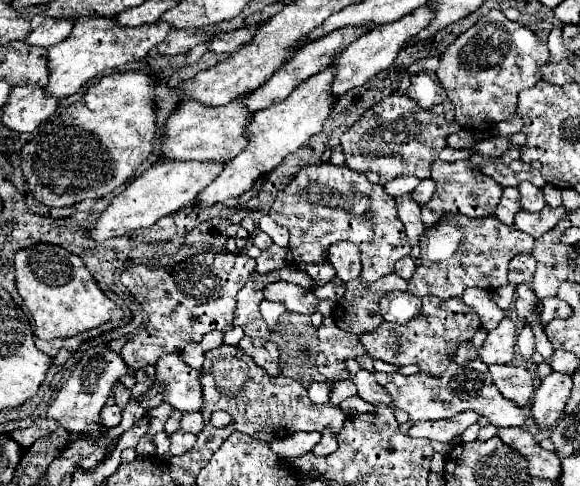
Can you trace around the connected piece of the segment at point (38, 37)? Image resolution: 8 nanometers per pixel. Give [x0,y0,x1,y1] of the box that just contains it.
[25,16,75,48]

